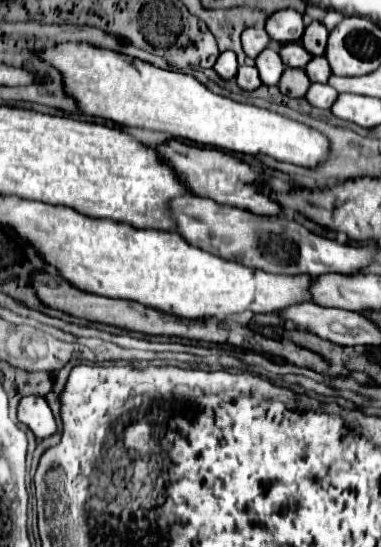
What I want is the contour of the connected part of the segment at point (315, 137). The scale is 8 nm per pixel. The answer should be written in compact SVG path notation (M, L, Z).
M86 43L58 45L46 51L44 59L62 71L64 87L74 95L84 115L112 119L126 127L162 131L170 137L224 151L268 155L276 161L302 167L318 167L332 153L330 139L322 131L274 111L216 95L192 75L180 71L164 71L152 63Z

